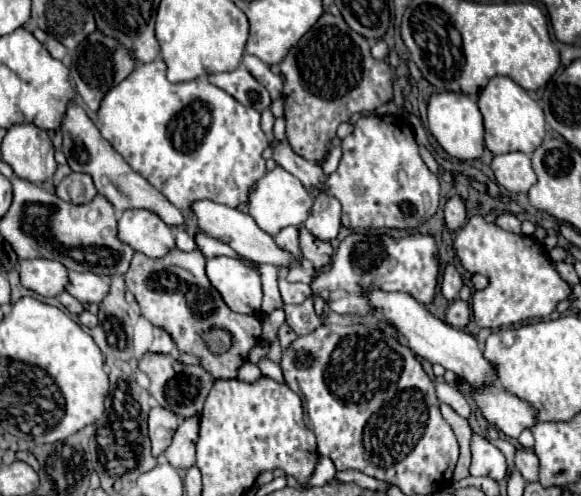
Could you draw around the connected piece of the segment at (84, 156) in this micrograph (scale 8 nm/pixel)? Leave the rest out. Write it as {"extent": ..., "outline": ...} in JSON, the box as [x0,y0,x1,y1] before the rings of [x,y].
{"extent":[62,101,186,227],"outline":[[[72,101],[68,105],[66,117],[62,121],[62,135],[64,135],[64,143],[62,143],[62,153],[68,159],[68,165],[72,167],[72,171],[78,173],[88,173],[98,189],[100,195],[104,195],[116,211],[124,211],[128,207],[136,207],[136,209],[148,209],[148,211],[156,211],[156,215],[160,215],[160,219],[164,219],[164,223],[168,223],[170,227],[182,225],[186,223],[186,219],[182,217],[182,213],[168,203],[168,199],[164,199],[160,195],[160,191],[156,191],[144,177],[140,177],[138,173],[134,173],[124,159],[114,151],[114,147],[100,135],[98,127],[92,123],[92,119],[84,113],[84,109]]]}

